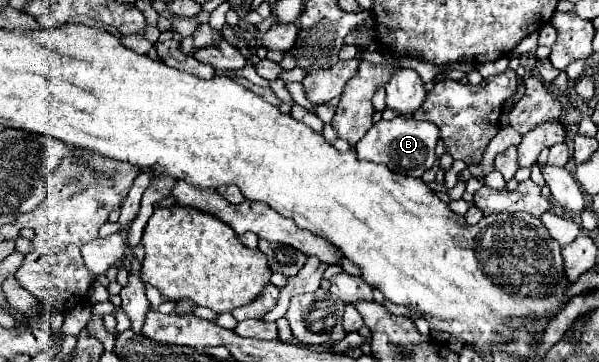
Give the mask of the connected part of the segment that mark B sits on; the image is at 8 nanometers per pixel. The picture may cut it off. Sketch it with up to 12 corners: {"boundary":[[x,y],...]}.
{"boundary":[[413,117],[381,119],[357,157],[421,177],[441,131]]}

